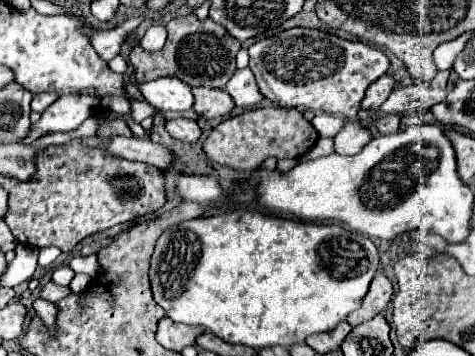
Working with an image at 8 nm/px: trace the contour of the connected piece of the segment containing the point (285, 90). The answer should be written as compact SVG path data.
M288 28L270 38L258 40L248 48L250 54L250 70L256 76L256 84L268 100L284 108L306 108L306 110L322 110L326 114L340 114L350 118L333 139L336 154L358 154L364 144L372 138L366 128L360 126L354 116L360 110L360 102L364 98L364 90L386 74L390 60L388 56L364 42L352 42L328 34L316 28Z

